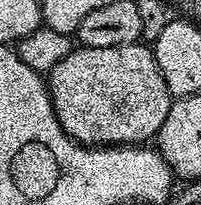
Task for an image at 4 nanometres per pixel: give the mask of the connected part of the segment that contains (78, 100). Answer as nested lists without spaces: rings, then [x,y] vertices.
[[[141,41],[111,45],[111,49],[74,46],[67,57],[59,61],[59,65],[47,72],[47,82],[59,125],[63,125],[63,129],[73,140],[87,147],[148,144],[159,133],[167,117],[167,109],[171,109],[174,100],[167,89],[167,81],[163,81],[163,73],[159,73],[152,46]]]

